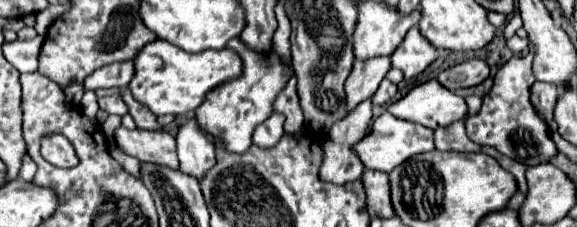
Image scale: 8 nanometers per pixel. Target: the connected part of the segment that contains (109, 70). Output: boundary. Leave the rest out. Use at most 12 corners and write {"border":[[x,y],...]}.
{"border":[[134,61],[110,63],[84,81],[84,89],[126,87]]}

